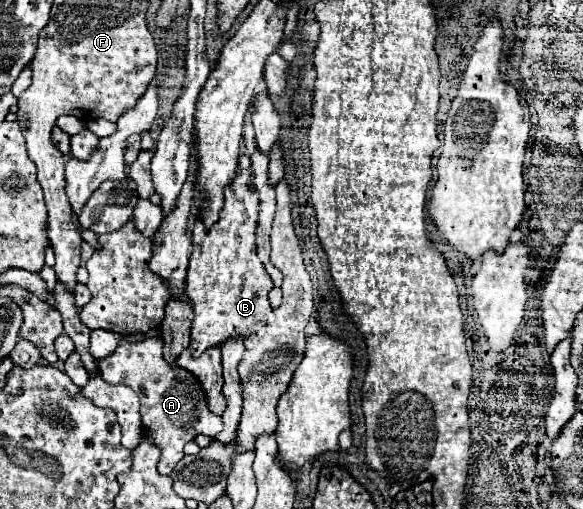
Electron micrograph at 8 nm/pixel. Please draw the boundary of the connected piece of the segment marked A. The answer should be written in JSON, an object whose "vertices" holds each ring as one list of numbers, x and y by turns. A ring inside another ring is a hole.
{"vertices":[[147,338,141,342,121,342,111,356,99,358,99,370,105,382,129,386,141,400,141,416,147,438,161,450,157,470,163,476,169,476,175,464,183,458,183,446,191,442,197,434,217,436,223,430,223,420,215,414,209,414,205,406,205,394,193,374,171,366,163,358,163,340]]}

